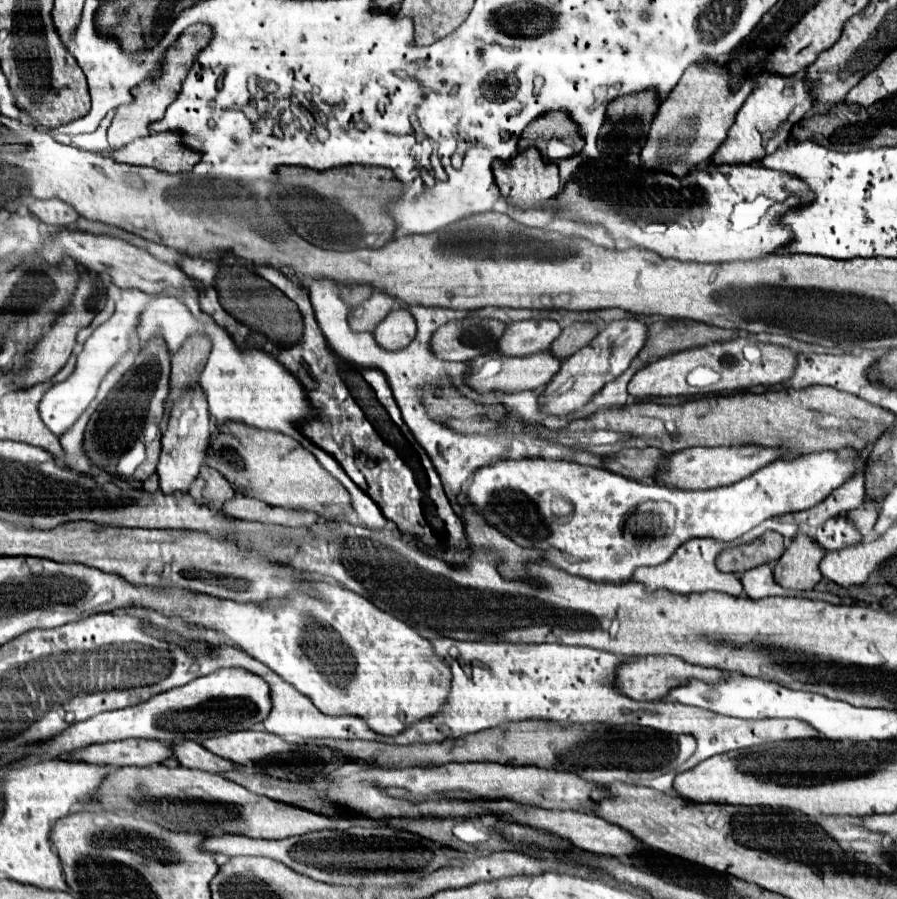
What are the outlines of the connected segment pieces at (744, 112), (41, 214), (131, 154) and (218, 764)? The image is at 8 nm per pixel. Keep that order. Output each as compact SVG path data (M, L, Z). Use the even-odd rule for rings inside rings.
M765 77L745 99L725 141L711 155L713 165L751 165L783 147L791 127L813 107L811 85L805 77Z
M35 199L35 201L29 205L29 211L31 211L31 215L35 215L39 221L43 221L43 223L47 223L47 225L59 225L59 227L73 225L73 223L79 219L79 215L75 213L73 207L69 207L67 203L57 201L57 199L47 199L47 201Z
M153 133L145 139L137 139L111 153L111 159L127 165L153 167L165 173L191 171L199 163L201 153L193 153L181 145L179 133Z
M179 741L171 743L173 757L179 761L179 765L189 769L201 769L209 773L225 773L231 769L239 769L239 765L233 765L231 761L225 761L213 753L209 753L205 747L201 747L195 741Z

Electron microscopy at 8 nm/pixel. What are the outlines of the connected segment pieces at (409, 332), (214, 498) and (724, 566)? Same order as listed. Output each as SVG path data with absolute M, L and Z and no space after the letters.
M407 309L391 311L373 331L377 345L387 351L397 351L407 347L415 337L415 319Z
M201 467L201 479L205 481L205 487L203 487L203 501L207 507L213 507L213 509L219 509L225 501L233 499L235 491L233 487L227 483L227 479L217 473L215 469L211 467Z
M767 531L763 539L753 541L751 545L739 545L733 549L725 549L717 557L717 567L721 571L731 573L743 573L751 567L765 565L765 561L777 561L785 551L785 541L779 533Z

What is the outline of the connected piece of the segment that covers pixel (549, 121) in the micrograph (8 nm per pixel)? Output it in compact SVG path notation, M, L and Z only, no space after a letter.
M547 113L545 117L539 117L537 121L529 123L527 129L523 129L519 141L517 141L517 151L525 151L529 147L537 147L541 155L545 155L545 147L547 141L557 137L563 143L567 143L573 153L579 153L583 147L581 137L577 137L577 127L573 125L573 121L569 121L565 117L565 113Z

